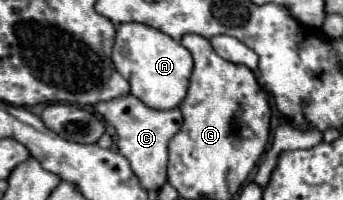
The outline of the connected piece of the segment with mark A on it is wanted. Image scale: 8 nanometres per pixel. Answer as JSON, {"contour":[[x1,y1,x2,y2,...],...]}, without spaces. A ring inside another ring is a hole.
{"contour":[[138,22,120,24,116,32,112,62,116,70,130,82,130,94,134,94,150,108,178,108,180,102,186,98,192,74,192,56,180,42,172,40,168,34,156,28]]}

